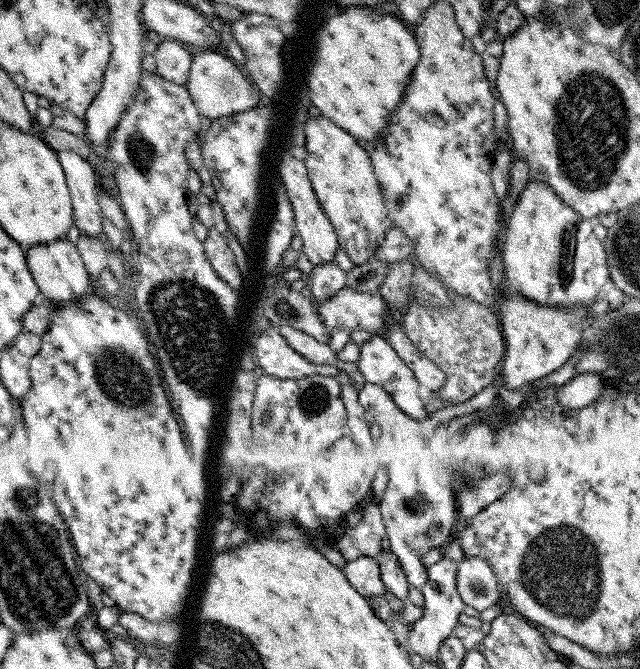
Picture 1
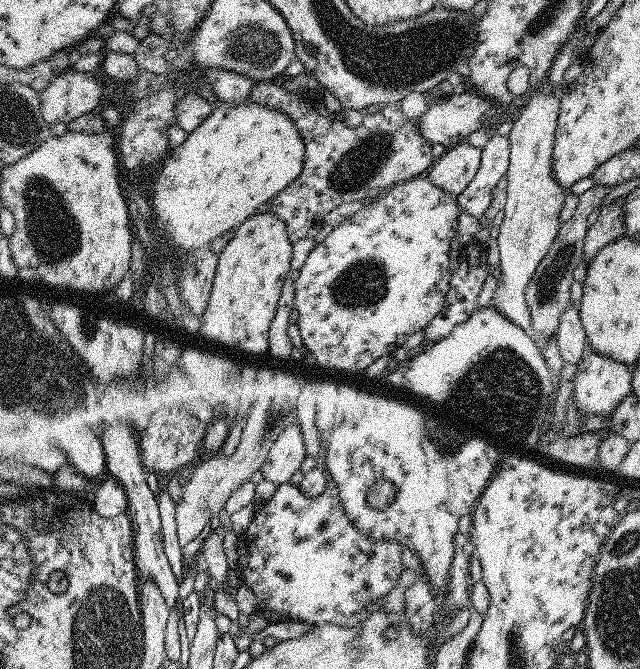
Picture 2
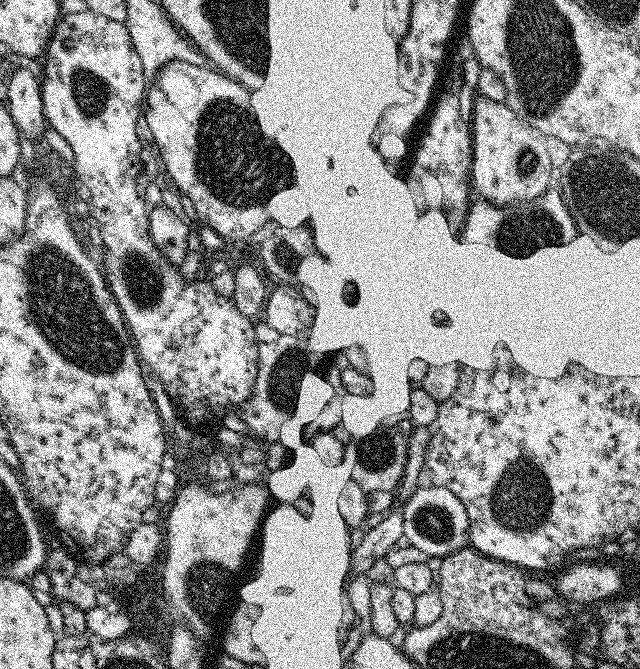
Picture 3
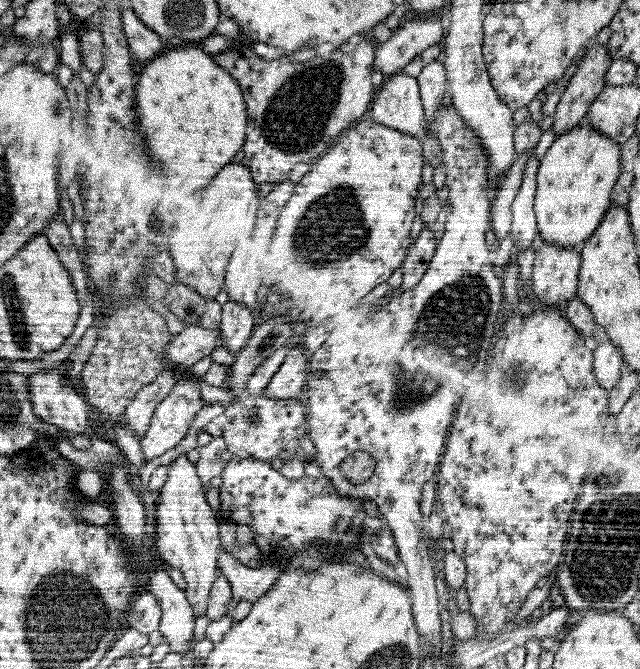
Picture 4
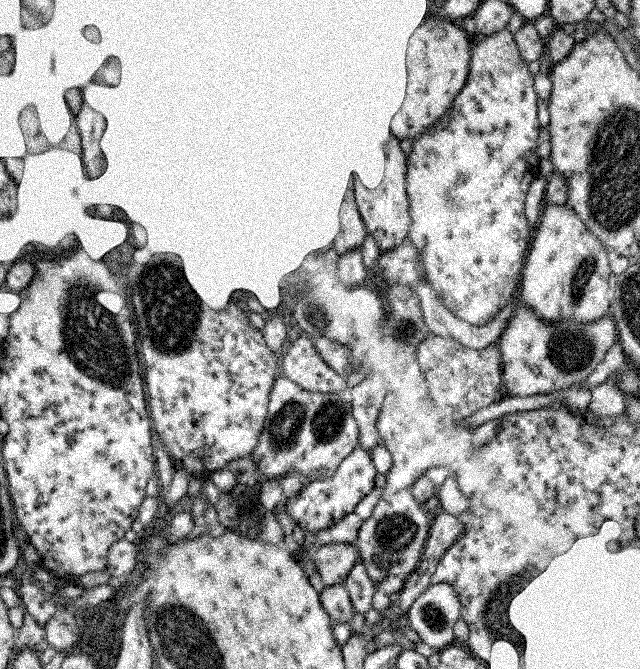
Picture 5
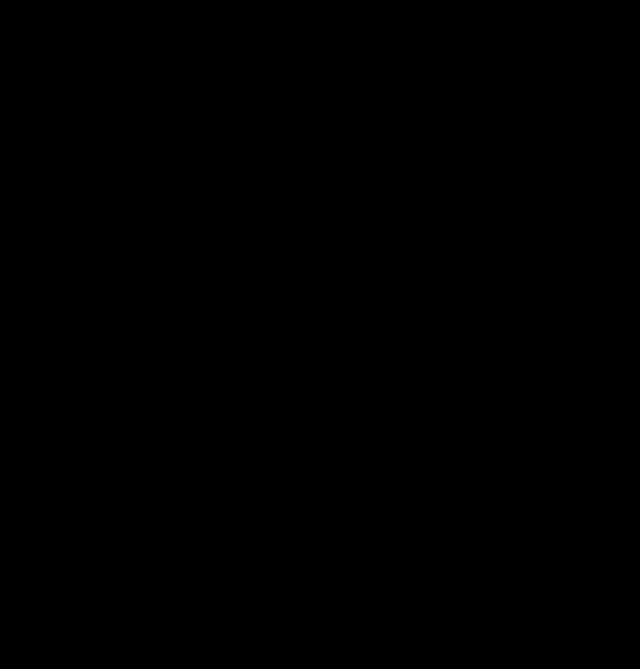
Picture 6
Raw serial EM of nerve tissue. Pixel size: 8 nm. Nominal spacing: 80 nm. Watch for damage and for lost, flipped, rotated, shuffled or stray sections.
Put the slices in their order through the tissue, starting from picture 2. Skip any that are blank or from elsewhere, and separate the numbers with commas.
2, 4, 1, 5, 3

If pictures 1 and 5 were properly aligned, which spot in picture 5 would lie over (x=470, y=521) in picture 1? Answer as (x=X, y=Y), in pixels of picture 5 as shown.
(x=440, y=555)

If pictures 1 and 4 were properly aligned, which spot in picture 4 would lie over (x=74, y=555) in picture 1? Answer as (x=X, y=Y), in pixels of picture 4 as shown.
(x=567, y=534)

